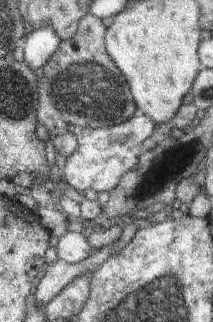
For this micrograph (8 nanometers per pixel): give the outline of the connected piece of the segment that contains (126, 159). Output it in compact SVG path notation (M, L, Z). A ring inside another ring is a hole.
M139 109L129 120L116 126L98 128L78 128L76 132L77 150L69 158L64 158L63 177L75 190L83 194L85 190L95 190L99 192L111 192L121 176L135 168L141 152L144 152L143 141L147 140L155 129L155 122L147 118Z

